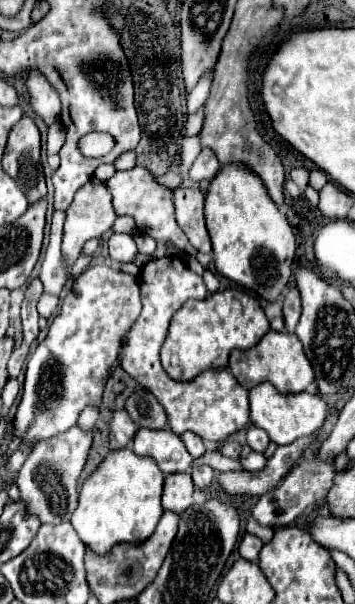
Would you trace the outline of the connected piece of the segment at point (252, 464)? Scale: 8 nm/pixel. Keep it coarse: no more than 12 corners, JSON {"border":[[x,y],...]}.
{"border":[[250,452],[238,456],[238,462],[246,470],[262,470],[266,458],[262,454]]}

